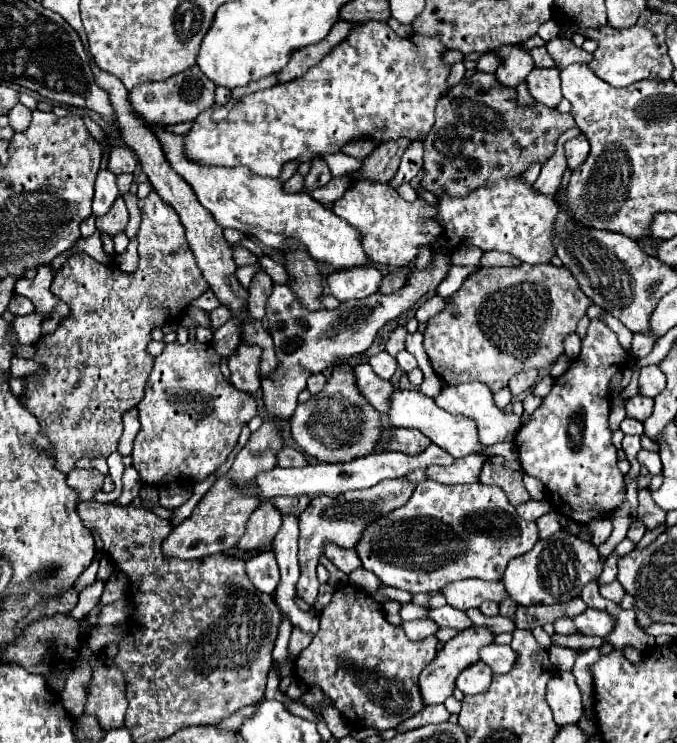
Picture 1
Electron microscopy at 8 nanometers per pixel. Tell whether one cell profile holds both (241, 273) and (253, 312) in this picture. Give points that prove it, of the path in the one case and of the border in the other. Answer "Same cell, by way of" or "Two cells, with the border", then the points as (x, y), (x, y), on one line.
Two cells, with the border (247, 289), (251, 284), (254, 274), (258, 270), (263, 270)

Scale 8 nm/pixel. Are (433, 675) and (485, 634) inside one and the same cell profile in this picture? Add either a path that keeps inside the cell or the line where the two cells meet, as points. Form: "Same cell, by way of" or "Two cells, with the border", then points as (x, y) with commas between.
Same cell, by way of (436, 680), (458, 656)

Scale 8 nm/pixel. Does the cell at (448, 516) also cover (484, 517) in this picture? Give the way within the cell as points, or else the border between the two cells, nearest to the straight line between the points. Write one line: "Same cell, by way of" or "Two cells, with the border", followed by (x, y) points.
Same cell, by way of (462, 521)

